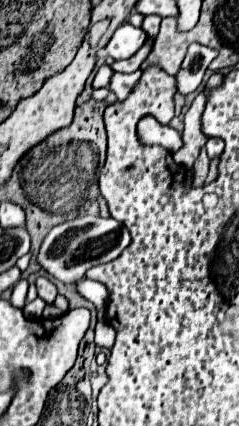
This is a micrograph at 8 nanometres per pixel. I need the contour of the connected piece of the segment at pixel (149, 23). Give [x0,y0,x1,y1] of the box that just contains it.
[142,16,162,38]

